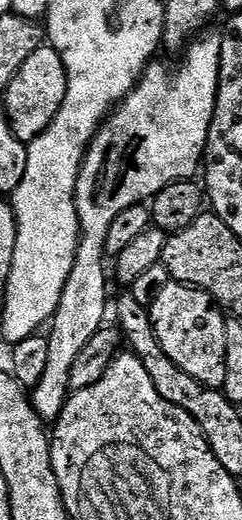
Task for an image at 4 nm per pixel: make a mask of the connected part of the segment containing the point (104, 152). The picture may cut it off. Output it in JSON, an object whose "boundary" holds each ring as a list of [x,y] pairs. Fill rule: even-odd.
{"boundary":[[[202,34],[192,40],[191,46],[184,52],[185,60],[174,71],[160,61],[150,63],[133,92],[113,108],[113,112],[102,123],[101,128],[97,130],[97,136],[85,151],[85,159],[81,162],[81,172],[75,189],[75,209],[79,217],[81,240],[77,242],[71,275],[63,285],[63,297],[59,297],[59,309],[53,315],[51,326],[47,331],[49,348],[43,377],[39,385],[31,389],[33,408],[43,420],[56,421],[61,416],[65,402],[71,394],[69,385],[71,365],[75,365],[75,357],[79,357],[79,349],[83,349],[83,345],[87,345],[87,341],[91,341],[91,337],[95,337],[95,333],[106,326],[105,302],[109,299],[109,279],[105,276],[105,262],[107,262],[105,246],[107,229],[111,229],[111,221],[115,221],[115,217],[119,217],[123,209],[144,204],[152,200],[153,196],[158,195],[167,185],[176,183],[179,179],[192,180],[196,176],[193,174],[196,171],[198,174],[202,170],[205,146],[215,113],[217,90],[221,80],[221,35],[209,34]]]}

